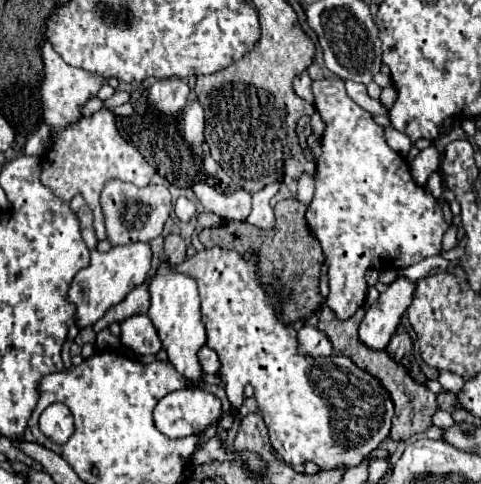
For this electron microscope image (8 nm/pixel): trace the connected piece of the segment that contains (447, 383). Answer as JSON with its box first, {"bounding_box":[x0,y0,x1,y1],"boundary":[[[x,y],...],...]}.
{"bounding_box":[438,373,464,395],"boundary":[[[440,373],[438,381],[440,381],[440,385],[442,385],[446,391],[452,391],[454,395],[460,395],[460,393],[464,391],[464,381],[462,381],[462,377],[458,377],[458,375],[454,375],[454,373]]]}

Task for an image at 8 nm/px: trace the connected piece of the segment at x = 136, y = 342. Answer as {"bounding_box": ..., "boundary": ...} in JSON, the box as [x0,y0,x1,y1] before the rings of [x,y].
{"bounding_box":[120,315,162,355],"boundary":[[[134,315],[120,323],[120,343],[136,355],[156,355],[162,341],[148,315]]]}

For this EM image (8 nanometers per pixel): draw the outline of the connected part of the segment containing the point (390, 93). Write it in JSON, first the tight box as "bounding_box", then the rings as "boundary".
{"bounding_box":[380,85,396,111],"boundary":[[[390,85],[390,87],[384,87],[382,89],[382,95],[380,95],[380,103],[386,111],[390,111],[394,107],[394,101],[396,101],[396,89]]]}

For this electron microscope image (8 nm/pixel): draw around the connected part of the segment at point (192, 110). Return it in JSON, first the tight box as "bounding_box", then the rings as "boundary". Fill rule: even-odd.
{"bounding_box":[184,99,204,147],"boundary":[[[194,99],[184,113],[184,135],[192,143],[192,147],[200,147],[204,135],[204,109],[198,99]]]}

